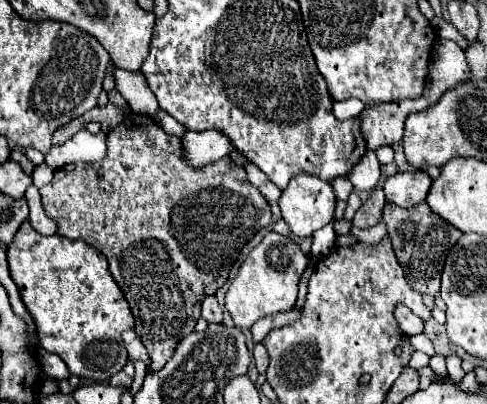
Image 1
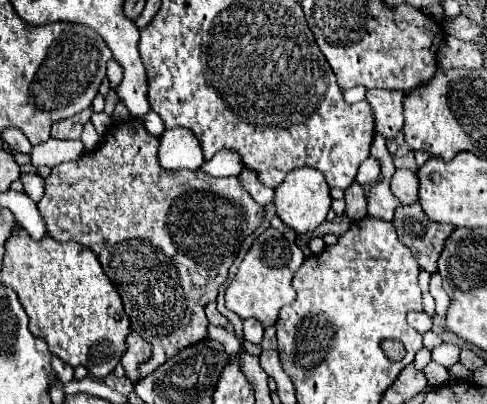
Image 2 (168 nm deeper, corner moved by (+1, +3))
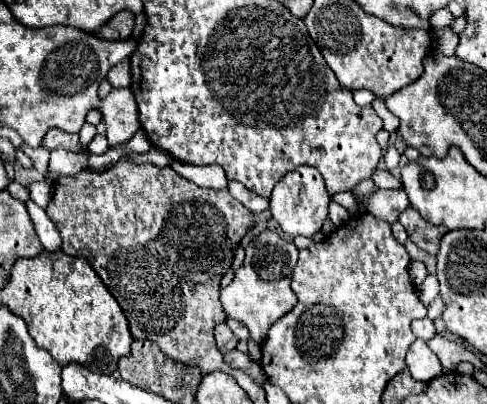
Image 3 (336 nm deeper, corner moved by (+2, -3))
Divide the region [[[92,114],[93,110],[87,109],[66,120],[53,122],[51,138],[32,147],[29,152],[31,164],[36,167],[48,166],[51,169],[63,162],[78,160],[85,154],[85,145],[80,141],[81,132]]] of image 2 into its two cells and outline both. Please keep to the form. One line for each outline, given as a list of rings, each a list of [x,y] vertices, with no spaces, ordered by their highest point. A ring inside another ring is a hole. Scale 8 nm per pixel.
[[[87,109],[77,115],[71,116],[71,118],[66,118],[66,120],[53,122],[51,137],[58,140],[80,140],[84,124],[89,122],[92,114],[93,110]]]
[[[54,137],[47,142],[37,144],[29,152],[31,164],[36,167],[48,166],[55,168],[63,162],[78,160],[85,154],[85,145],[80,140],[58,140]]]

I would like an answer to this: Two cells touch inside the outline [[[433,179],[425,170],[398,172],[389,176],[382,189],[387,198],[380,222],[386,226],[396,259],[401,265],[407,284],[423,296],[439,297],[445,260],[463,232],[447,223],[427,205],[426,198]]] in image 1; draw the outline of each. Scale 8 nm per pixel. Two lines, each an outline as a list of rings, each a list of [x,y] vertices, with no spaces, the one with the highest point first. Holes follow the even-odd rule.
[[[415,170],[389,176],[382,189],[387,202],[408,209],[426,202],[432,184],[433,179],[425,170]]]
[[[386,202],[380,222],[386,226],[386,236],[391,240],[393,251],[403,269],[407,284],[423,296],[439,297],[446,257],[464,233],[433,212],[427,202],[408,209]]]

